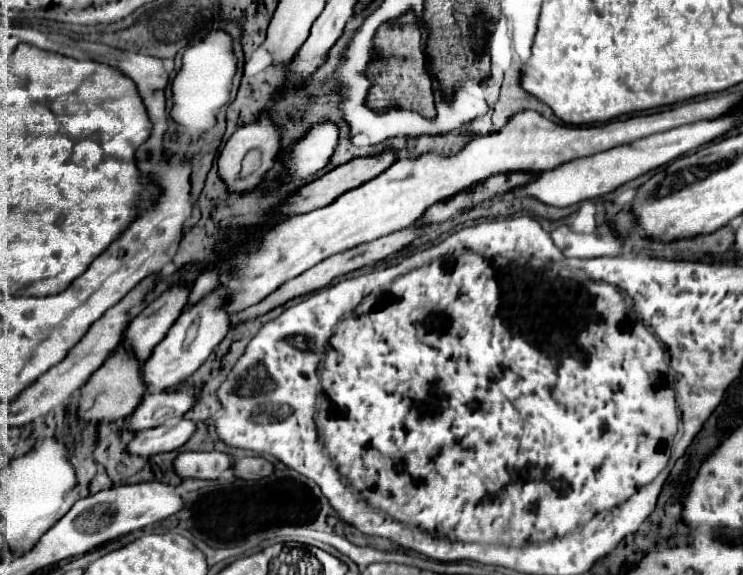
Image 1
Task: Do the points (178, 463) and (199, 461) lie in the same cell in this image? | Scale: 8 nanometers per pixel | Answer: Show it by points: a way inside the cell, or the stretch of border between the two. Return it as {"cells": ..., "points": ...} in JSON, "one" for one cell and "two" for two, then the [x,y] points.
{"cells":"one","points":[[189,462]]}

